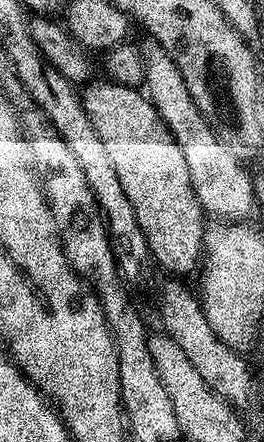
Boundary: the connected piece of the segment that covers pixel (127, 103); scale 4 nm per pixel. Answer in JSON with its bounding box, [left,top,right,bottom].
[82,78,205,278]

